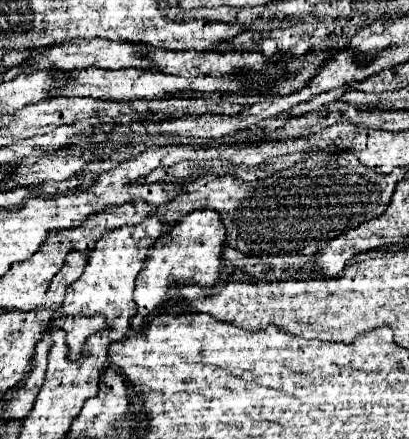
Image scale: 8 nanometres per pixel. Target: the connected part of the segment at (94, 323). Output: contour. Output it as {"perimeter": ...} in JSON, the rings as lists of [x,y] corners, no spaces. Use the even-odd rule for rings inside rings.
{"perimeter":[[[59,317],[55,319],[53,323],[55,327],[61,327],[67,331],[67,345],[69,345],[69,357],[71,359],[79,359],[81,357],[81,351],[83,351],[83,345],[85,345],[85,339],[106,327],[107,323],[105,317]]]}

